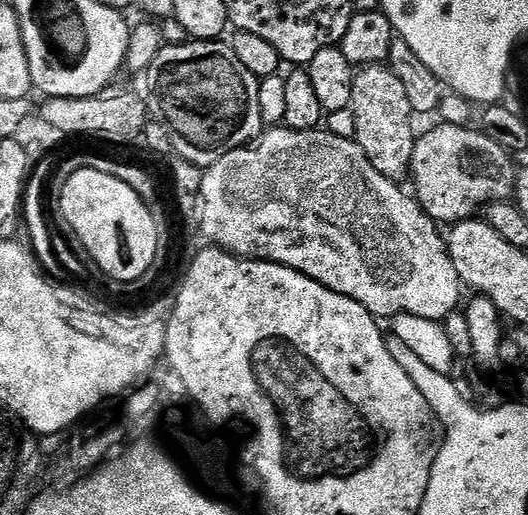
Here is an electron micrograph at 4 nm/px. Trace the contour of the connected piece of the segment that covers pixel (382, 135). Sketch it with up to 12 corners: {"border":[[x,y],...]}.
{"border":[[386,66],[353,76],[351,137],[375,172],[408,176],[416,134]]}

